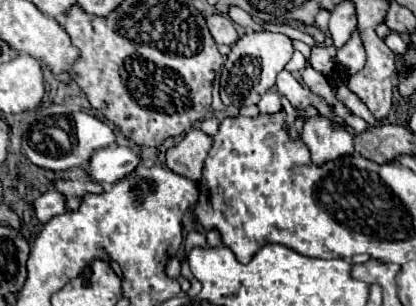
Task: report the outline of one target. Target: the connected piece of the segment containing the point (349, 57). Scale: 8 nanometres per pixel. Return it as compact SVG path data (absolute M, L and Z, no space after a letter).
M359 29L353 31L353 37L349 37L349 41L339 49L337 53L337 61L341 65L347 67L347 75L357 73L363 65L365 65L365 47L361 45L361 37L359 37Z

